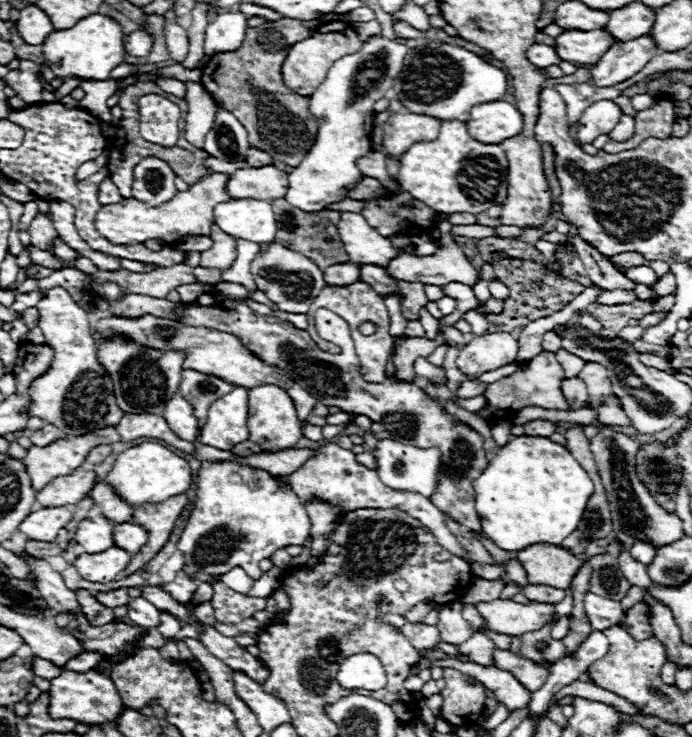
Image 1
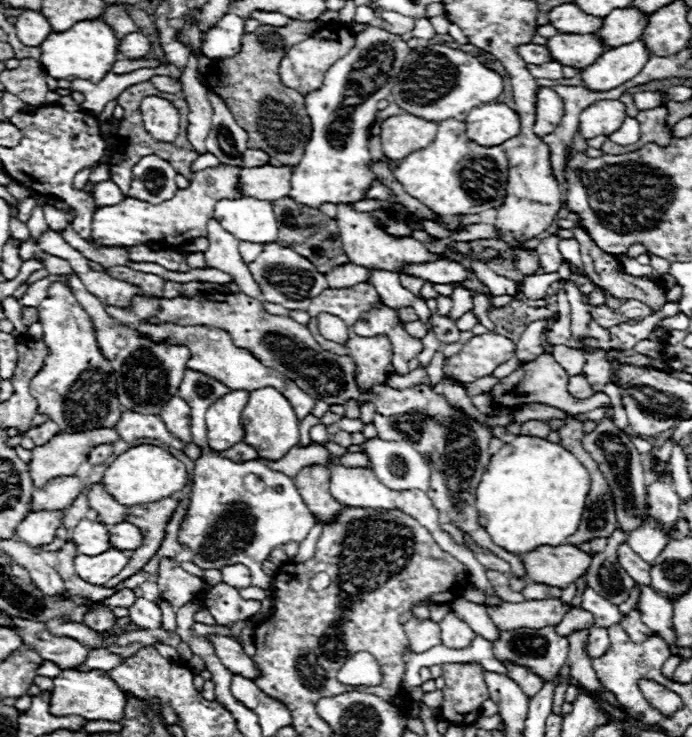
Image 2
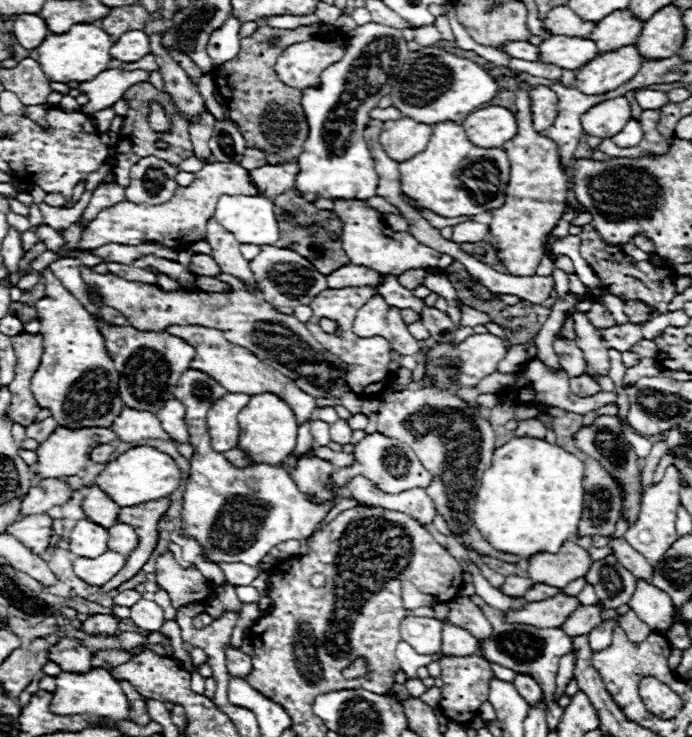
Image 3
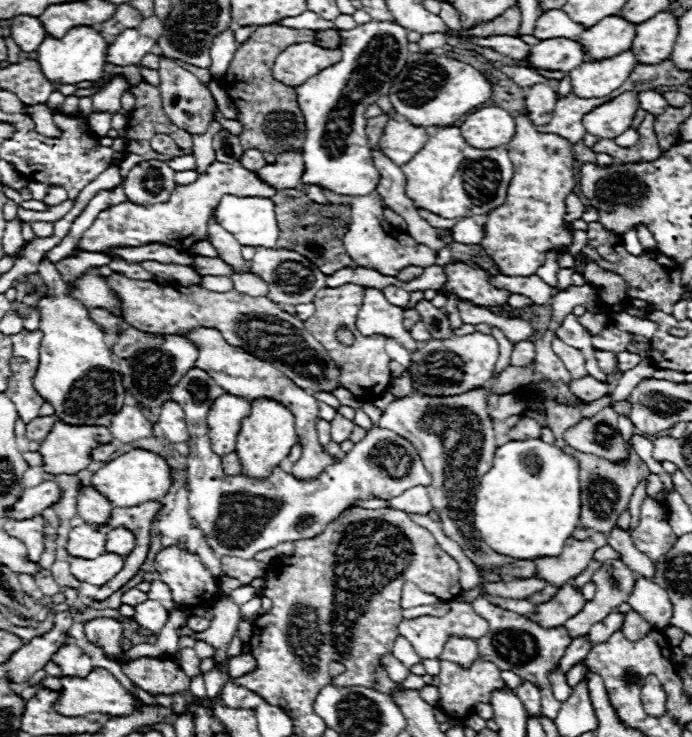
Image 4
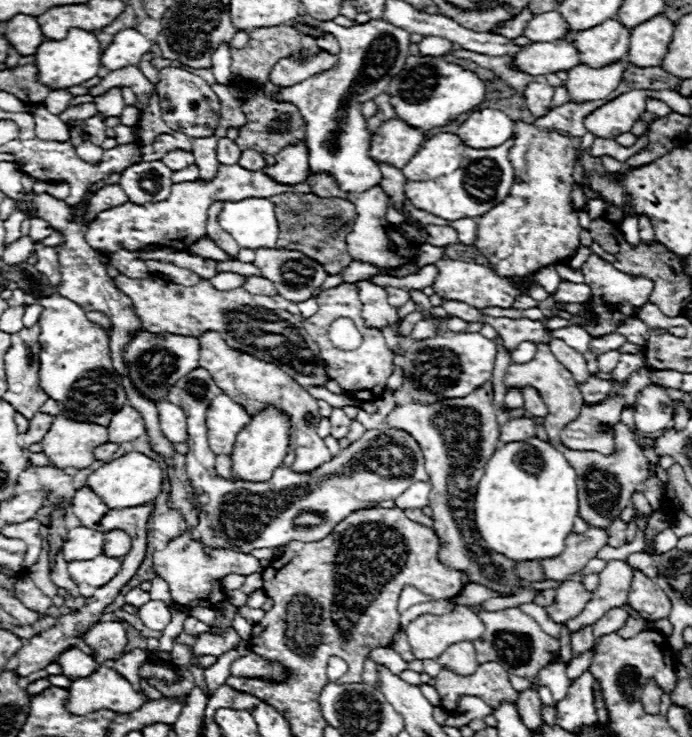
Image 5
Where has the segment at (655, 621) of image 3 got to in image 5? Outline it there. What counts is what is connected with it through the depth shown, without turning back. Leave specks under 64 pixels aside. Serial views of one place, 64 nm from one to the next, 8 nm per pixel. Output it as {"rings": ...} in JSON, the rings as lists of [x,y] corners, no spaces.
{"rings":[[[634,570],[632,576],[632,586],[630,586],[630,594],[628,594],[628,604],[646,620],[660,620],[660,618],[668,618],[672,604],[668,600],[668,596],[664,594],[664,590],[660,590],[660,586],[656,586],[656,582],[648,576],[644,576],[642,572]]]}

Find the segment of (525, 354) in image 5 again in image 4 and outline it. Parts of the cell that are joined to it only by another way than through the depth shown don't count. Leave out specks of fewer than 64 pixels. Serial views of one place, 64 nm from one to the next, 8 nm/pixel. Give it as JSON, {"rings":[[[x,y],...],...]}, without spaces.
{"rings":[[[518,342],[518,344],[514,344],[508,366],[528,366],[528,362],[532,362],[532,358],[534,358],[534,344]]]}

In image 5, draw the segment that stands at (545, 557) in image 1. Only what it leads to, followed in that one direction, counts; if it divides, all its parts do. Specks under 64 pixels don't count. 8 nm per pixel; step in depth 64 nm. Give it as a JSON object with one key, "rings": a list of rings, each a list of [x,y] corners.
{"rings":[[[590,528],[586,534],[570,534],[566,538],[566,548],[556,558],[540,560],[542,572],[548,580],[564,582],[570,574],[578,574],[588,560],[596,556],[596,552],[608,544],[606,530]]]}

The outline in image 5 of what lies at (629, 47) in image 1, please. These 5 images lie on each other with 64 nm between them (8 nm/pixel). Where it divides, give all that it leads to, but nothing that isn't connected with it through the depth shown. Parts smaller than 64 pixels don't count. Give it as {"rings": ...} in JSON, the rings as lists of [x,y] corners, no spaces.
{"rings":[[[618,60],[604,68],[590,68],[590,66],[576,66],[568,70],[566,88],[570,94],[570,100],[574,102],[590,102],[606,98],[610,92],[618,88],[622,82],[624,70],[628,68],[630,60]]]}

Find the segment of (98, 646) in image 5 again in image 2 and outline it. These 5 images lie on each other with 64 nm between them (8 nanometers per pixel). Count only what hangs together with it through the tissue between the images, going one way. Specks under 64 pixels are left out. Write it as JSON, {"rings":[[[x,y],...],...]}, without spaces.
{"rings":[[[98,604],[98,608],[90,608],[86,614],[84,614],[84,624],[92,630],[98,630],[98,632],[104,632],[104,630],[110,630],[114,628],[114,614],[108,606],[104,604]]]}

